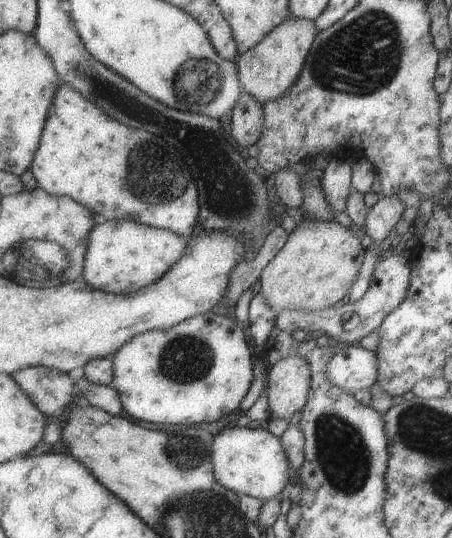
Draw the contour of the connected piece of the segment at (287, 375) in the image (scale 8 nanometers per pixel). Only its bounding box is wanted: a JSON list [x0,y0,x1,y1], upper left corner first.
[266,356,311,419]

